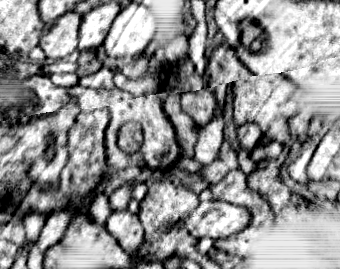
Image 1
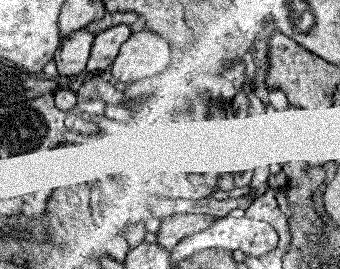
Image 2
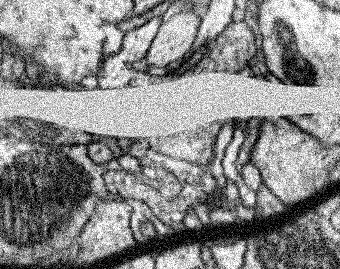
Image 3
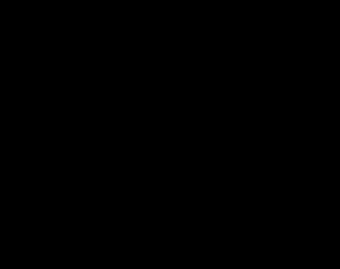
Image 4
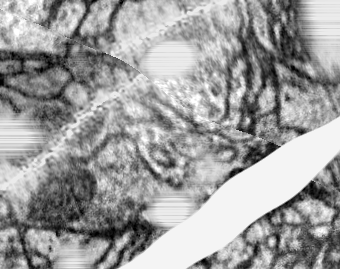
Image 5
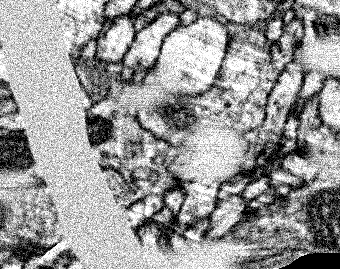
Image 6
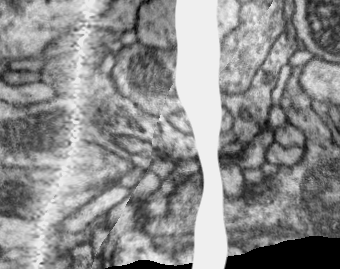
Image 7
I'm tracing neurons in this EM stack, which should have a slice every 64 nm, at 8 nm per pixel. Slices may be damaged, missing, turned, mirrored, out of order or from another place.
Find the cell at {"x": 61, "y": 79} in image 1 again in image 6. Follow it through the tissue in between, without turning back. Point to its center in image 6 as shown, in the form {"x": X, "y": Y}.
{"x": 16, "y": 122}

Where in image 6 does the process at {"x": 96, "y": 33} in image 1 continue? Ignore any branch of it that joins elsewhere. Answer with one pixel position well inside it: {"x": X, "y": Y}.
{"x": 146, "y": 47}

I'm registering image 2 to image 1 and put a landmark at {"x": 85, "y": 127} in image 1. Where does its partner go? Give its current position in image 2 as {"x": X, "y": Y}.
{"x": 66, "y": 200}

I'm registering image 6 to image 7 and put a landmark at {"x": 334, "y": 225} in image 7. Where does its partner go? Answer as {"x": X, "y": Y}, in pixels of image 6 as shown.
{"x": 338, "y": 239}

